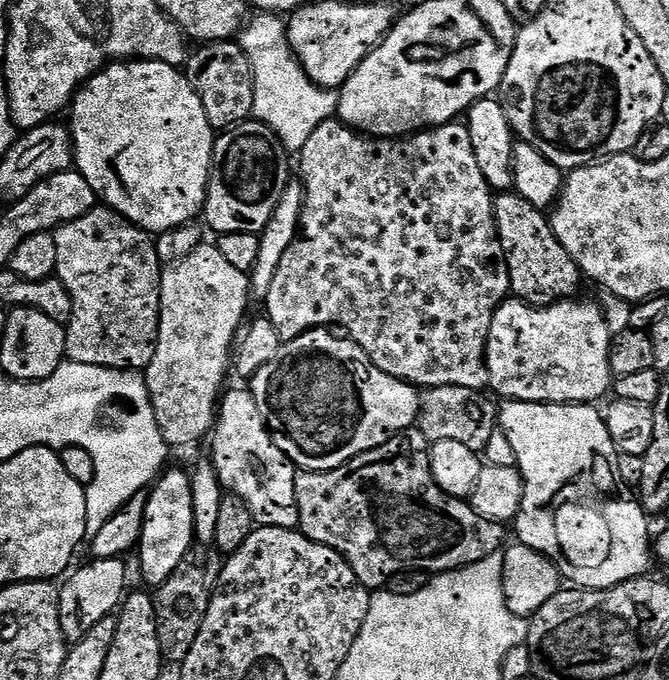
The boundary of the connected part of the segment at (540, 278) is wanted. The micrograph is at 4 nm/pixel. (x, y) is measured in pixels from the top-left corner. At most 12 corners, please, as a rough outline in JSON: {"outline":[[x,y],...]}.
{"outline":[[514,190],[494,203],[511,295],[573,299],[582,273],[551,219]]}

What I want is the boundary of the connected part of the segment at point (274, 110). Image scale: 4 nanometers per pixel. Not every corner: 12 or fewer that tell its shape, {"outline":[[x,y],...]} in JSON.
{"outline":[[279,15],[238,36],[254,70],[252,116],[290,154],[338,112],[288,45]]}

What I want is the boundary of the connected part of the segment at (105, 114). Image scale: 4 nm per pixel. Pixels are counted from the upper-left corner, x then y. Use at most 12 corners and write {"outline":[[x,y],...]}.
{"outline":[[181,69],[72,98],[74,168],[149,234],[204,211],[214,129]]}

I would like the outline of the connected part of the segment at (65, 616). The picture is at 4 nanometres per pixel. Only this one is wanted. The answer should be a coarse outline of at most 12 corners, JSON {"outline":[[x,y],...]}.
{"outline":[[89,559],[59,585],[62,634],[77,644],[124,603],[123,559]]}

